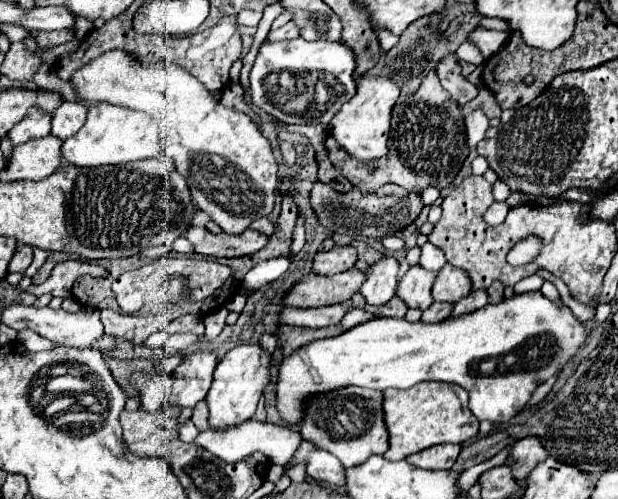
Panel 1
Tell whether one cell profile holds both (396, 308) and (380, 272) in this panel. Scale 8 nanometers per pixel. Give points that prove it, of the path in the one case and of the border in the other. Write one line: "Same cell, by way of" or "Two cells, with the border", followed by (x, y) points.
Two cells, with the border (365, 304), (369, 304), (372, 306), (383, 306), (384, 304), (387, 304), (395, 295)

